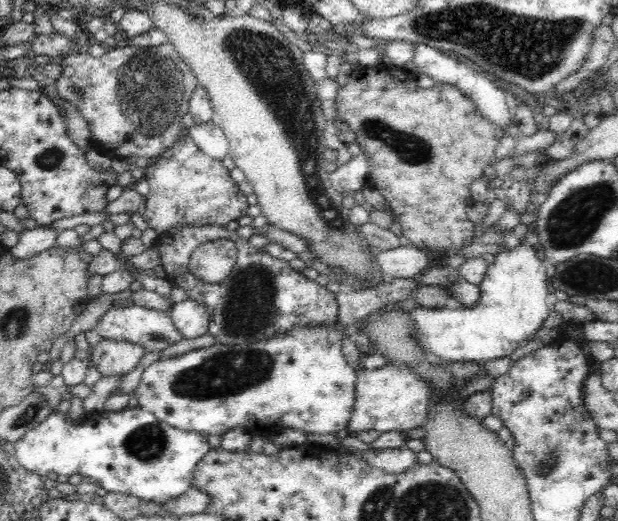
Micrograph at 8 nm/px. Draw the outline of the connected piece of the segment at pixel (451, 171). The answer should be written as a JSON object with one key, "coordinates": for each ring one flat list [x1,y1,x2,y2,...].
{"coordinates":[[384,64,371,66,371,68,359,66,353,69,350,75,348,75,347,84,339,87,338,95,336,96,337,105,335,106,337,115,334,120,347,122,349,128,355,132,355,142,358,144,358,149,361,150,361,154,364,155,369,163,368,183,381,192,381,195,389,203,393,214,395,214,395,218,397,218,402,227,403,238,411,242,413,247,427,247,427,249,437,249,437,251,455,252,475,242,473,239,473,236,475,236,475,224,469,220,465,209,472,203,470,188,472,182,481,180,484,175,483,168,489,165,491,158,495,156,495,147,499,139,502,136,506,136,505,130,502,129,501,125,486,120,486,117,482,116,481,111,479,111,478,105,474,104,474,101,470,99,469,93,463,93,454,84,435,83,431,88,424,89,417,84,417,75,415,73,407,71,408,77,405,80,399,80,399,78,393,78,389,72,391,72,391,68,387,68,387,65]]}

